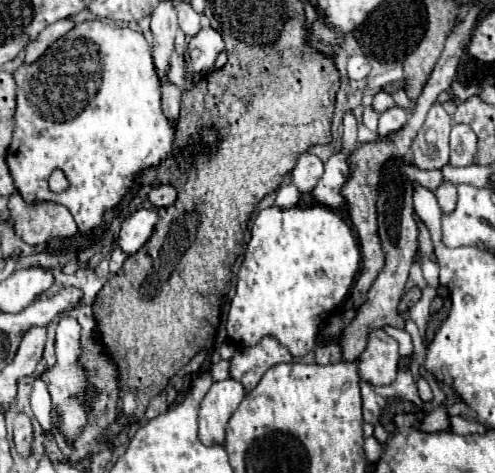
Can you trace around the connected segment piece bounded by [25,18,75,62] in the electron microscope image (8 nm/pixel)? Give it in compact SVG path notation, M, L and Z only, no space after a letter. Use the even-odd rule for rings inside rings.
M69 18L59 20L59 22L51 24L51 26L47 26L33 42L27 44L27 48L25 48L25 62L35 62L57 38L65 36L73 26L75 26L75 24L73 24L73 20L69 20Z

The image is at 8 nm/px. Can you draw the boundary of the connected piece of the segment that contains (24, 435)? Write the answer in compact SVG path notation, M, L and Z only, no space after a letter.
M17 414L17 418L15 418L15 428L13 428L15 448L17 448L21 454L29 454L31 440L33 440L31 420L27 418L27 414Z

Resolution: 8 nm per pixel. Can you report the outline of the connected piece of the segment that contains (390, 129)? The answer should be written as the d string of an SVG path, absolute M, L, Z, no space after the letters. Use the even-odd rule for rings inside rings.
M393 106L381 114L377 132L381 138L387 138L387 136L395 134L397 130L401 130L401 126L405 126L405 122L407 122L407 112L399 106Z

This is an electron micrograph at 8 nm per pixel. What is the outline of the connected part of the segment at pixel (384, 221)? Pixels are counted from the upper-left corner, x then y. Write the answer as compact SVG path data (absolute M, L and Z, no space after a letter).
M389 160L383 170L383 180L379 186L379 200L377 200L377 214L379 214L379 238L385 250L385 266L371 284L371 290L367 294L365 304L357 312L355 320L343 330L341 334L341 346L343 346L343 360L357 360L361 350L367 346L369 330L377 330L383 326L397 326L403 328L405 320L397 312L397 304L401 300L409 268L417 254L417 224L413 218L413 188L411 182L419 182L421 186L429 190L437 190L437 186L443 182L441 172L427 172L419 170L415 164L405 164L403 160Z

